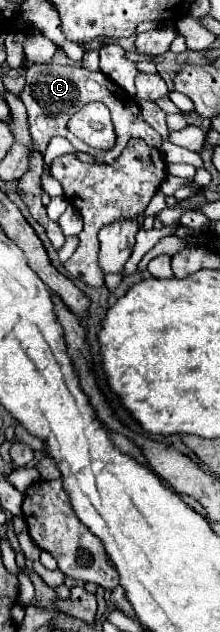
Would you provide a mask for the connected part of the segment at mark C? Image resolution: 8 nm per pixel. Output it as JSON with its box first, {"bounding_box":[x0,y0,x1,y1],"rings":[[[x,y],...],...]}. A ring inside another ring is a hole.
{"bounding_box":[20,63,162,165],"rings":[[[34,63],[28,67],[26,71],[26,85],[20,93],[20,99],[22,103],[26,105],[28,109],[28,125],[30,125],[30,135],[32,139],[38,143],[38,149],[40,153],[46,151],[46,145],[48,141],[54,137],[54,135],[60,135],[60,137],[68,137],[68,141],[78,149],[78,151],[84,151],[84,153],[92,153],[96,155],[102,163],[110,165],[120,153],[122,149],[128,145],[130,139],[138,137],[138,139],[144,139],[148,145],[152,147],[158,147],[162,145],[162,137],[160,133],[156,133],[142,117],[140,113],[140,105],[134,103],[134,99],[130,95],[126,95],[126,91],[122,91],[120,87],[116,87],[112,83],[112,79],[106,79],[106,75],[102,71],[90,71],[90,69],[84,69],[80,65],[54,65],[54,63]],[[90,101],[102,101],[108,109],[110,109],[110,115],[112,115],[112,123],[114,123],[114,131],[116,131],[116,145],[108,151],[108,153],[102,153],[90,145],[86,145],[84,141],[80,141],[78,137],[74,137],[66,123],[68,119],[78,111],[82,109],[86,103]]]}

